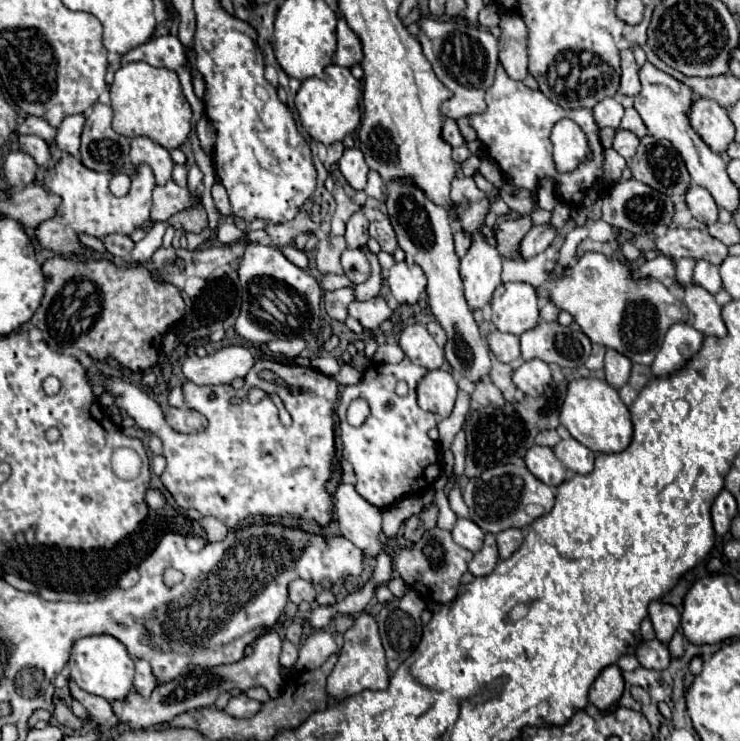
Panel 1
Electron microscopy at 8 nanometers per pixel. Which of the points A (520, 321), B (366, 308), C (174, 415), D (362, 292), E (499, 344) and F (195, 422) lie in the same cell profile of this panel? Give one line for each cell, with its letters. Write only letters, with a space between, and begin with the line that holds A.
A
B
C F
D
E

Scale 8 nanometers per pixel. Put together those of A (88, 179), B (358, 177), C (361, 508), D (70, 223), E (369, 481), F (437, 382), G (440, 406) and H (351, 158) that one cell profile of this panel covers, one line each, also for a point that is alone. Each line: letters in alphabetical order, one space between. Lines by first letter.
A D
B H
C
E
F G

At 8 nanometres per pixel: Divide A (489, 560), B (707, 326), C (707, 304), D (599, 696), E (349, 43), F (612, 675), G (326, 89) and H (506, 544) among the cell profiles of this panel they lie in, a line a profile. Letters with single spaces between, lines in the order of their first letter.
A
B C
D F
E
G
H

